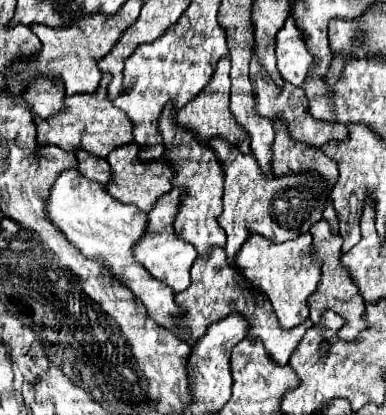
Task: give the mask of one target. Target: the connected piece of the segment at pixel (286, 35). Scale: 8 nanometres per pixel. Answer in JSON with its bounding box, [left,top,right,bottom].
[276,16,312,86]

